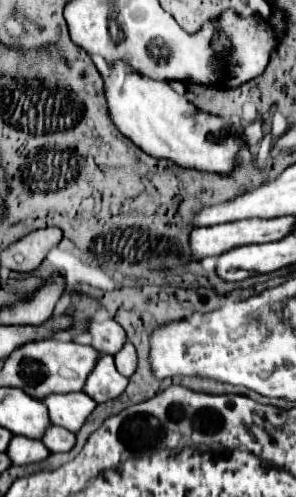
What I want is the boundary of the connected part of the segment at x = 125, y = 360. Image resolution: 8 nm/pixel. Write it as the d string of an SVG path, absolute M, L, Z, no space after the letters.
M128 341L128 343L124 345L124 349L122 349L120 353L116 353L114 361L116 361L116 369L118 369L120 375L132 377L132 373L136 371L136 365L138 365L138 355L136 355L134 345Z

